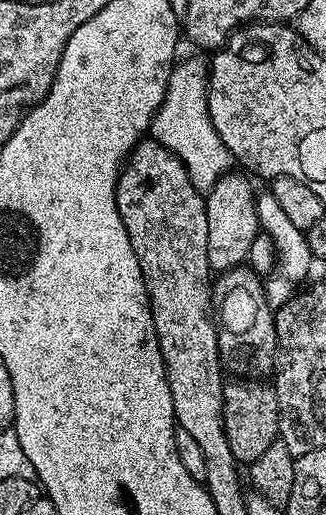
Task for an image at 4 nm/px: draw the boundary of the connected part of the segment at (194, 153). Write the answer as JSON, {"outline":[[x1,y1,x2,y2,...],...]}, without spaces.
{"outline":[[183,59,178,60,169,76,163,103,153,115,151,137,181,160,191,183,203,195,231,169,225,164,227,147,221,149,223,139,217,141,219,135,213,137,215,127,209,129,211,115,205,117,208,110,207,101,189,101,189,65]]}

